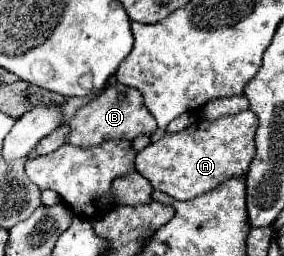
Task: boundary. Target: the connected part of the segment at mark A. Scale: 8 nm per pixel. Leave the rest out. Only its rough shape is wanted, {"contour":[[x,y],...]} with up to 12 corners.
{"contour":[[250,109],[166,133],[134,159],[154,189],[190,201],[248,173]]}

